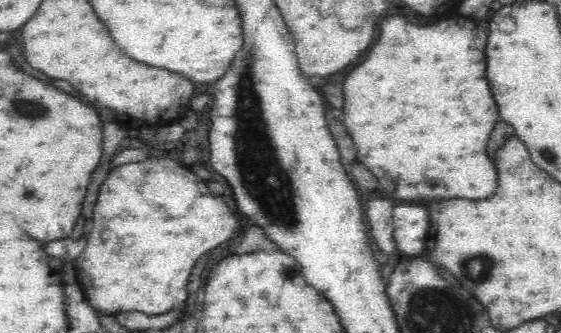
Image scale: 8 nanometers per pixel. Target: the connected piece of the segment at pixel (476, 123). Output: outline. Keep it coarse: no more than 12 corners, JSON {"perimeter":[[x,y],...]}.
{"perimeter":[[380,26],[344,122],[384,196],[498,188],[488,32]]}

